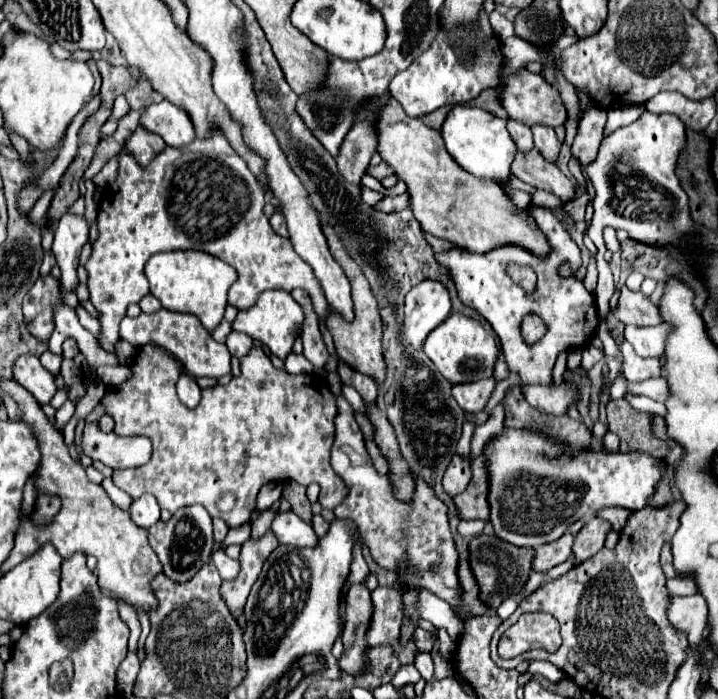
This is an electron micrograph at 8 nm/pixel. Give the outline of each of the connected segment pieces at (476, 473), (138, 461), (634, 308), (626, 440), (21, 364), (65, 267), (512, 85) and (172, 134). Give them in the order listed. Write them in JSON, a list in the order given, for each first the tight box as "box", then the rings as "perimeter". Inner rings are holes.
[{"box":[454,456,490,520],"perimeter":[[[484,456],[474,458],[470,466],[472,466],[472,480],[462,494],[454,496],[454,502],[464,520],[470,520],[470,518],[488,520],[490,516],[490,504],[488,504],[490,474],[486,468],[486,458]]]},{"box":[80,422,152,470],"perimeter":[[[98,422],[84,424],[80,446],[86,456],[110,466],[112,470],[144,466],[152,456],[152,450],[148,450],[150,446],[148,438],[118,436],[114,432],[106,434],[100,430]],[[140,446],[146,446],[146,450],[140,450]]]},{"box":[606,286,660,326],"perimeter":[[[626,286],[620,290],[620,300],[618,300],[618,308],[612,312],[608,312],[606,316],[608,324],[618,324],[618,322],[626,322],[626,324],[634,324],[634,326],[656,326],[660,324],[660,314],[656,312],[656,304],[650,302],[648,296],[644,296],[642,292],[632,292]]]},{"box":[608,410,668,458],"perimeter":[[[614,410],[608,412],[608,430],[618,434],[620,438],[620,450],[622,452],[642,452],[650,454],[654,458],[664,458],[668,454],[668,448],[664,442],[660,442],[656,436],[652,436],[646,414],[634,414],[628,410],[618,410],[620,418],[614,416]]]},{"box":[14,356,56,404],"perimeter":[[[20,356],[14,364],[14,378],[20,382],[38,404],[48,404],[56,394],[56,376],[50,374],[36,356]]]},{"box":[52,214,88,292],"perimeter":[[[64,214],[54,230],[52,252],[56,258],[56,266],[60,268],[60,286],[66,292],[76,292],[78,286],[78,256],[80,248],[88,238],[88,224],[82,216]]]},{"box":[502,70,568,128],"perimeter":[[[522,70],[510,78],[504,78],[502,80],[504,84],[504,94],[502,94],[502,106],[506,108],[508,116],[512,120],[518,120],[526,126],[532,126],[532,124],[542,124],[542,126],[550,126],[550,128],[556,128],[560,124],[566,124],[568,120],[568,110],[560,98],[560,92],[554,84],[548,84],[544,80],[544,76],[540,74],[532,74],[528,70]]]},{"box":[140,100,194,146],"perimeter":[[[168,100],[150,104],[140,116],[140,126],[160,134],[164,142],[172,146],[184,146],[194,140],[194,124],[188,112]]]}]

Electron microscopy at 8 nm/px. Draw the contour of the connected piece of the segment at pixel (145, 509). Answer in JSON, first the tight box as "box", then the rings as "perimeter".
{"box":[130,494,160,528],"perimeter":[[[144,494],[132,502],[130,516],[132,516],[134,524],[138,524],[142,528],[150,528],[152,524],[156,524],[160,520],[160,506],[156,504],[154,496]]]}

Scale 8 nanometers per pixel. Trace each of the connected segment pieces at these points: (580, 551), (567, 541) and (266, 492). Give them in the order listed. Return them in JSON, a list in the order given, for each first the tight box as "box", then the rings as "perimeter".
[{"box":[574,518,612,562],"perimeter":[[[592,518],[586,522],[586,526],[576,534],[576,544],[574,544],[574,556],[584,562],[592,558],[596,552],[604,548],[604,540],[608,532],[612,530],[612,524],[602,518]]]},{"box":[534,532,574,572],"perimeter":[[[566,532],[560,540],[536,548],[534,570],[536,572],[546,572],[546,570],[554,568],[556,564],[564,562],[572,554],[572,544],[574,544],[574,536],[570,532]]]},{"box":[256,482,282,512],"perimeter":[[[271,482],[262,486],[257,496],[256,510],[259,512],[268,510],[276,500],[280,499],[282,489],[282,483]]]}]

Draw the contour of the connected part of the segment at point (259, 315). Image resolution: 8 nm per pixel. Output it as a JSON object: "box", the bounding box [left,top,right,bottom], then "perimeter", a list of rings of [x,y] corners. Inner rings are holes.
{"box":[232,292,304,360],"perimeter":[[[264,292],[264,296],[260,296],[260,304],[254,304],[252,308],[238,312],[232,328],[236,332],[248,334],[252,340],[262,342],[264,346],[268,346],[270,354],[278,356],[280,360],[286,360],[286,356],[292,352],[294,340],[302,334],[302,324],[304,324],[304,310],[290,296],[290,292]]]}

